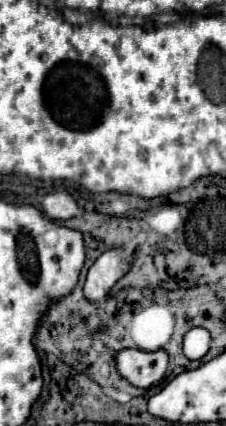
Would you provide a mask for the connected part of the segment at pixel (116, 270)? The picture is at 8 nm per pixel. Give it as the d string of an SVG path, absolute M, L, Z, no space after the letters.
M109 249L105 251L89 269L85 281L85 299L91 303L101 303L111 287L123 277L131 267L131 255L125 249Z

